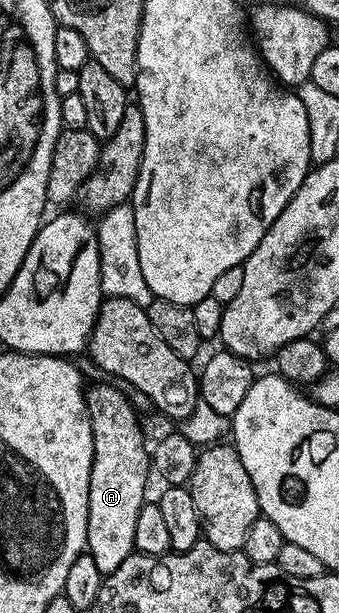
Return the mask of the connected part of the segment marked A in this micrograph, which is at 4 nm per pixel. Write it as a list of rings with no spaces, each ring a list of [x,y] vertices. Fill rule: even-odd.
[[[99,383],[92,391],[90,388],[86,392],[89,421],[93,429],[93,473],[89,473],[86,550],[105,577],[135,551],[137,513],[141,513],[148,498],[147,471],[149,475],[152,470],[149,443],[143,440],[134,405],[118,391],[118,386],[107,383]]]

